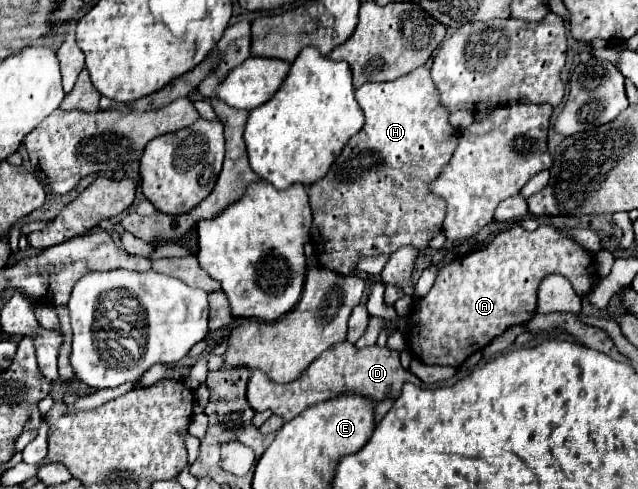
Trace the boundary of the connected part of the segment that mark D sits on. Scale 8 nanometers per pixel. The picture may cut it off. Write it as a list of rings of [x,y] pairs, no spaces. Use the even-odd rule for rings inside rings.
[[[339,342],[331,346],[327,352],[323,352],[303,374],[291,384],[275,384],[271,382],[261,370],[253,370],[249,386],[247,386],[247,400],[255,412],[271,410],[273,414],[281,416],[285,422],[299,416],[309,406],[315,406],[319,402],[325,402],[329,398],[337,398],[341,394],[361,394],[375,404],[389,398],[395,400],[401,394],[401,386],[405,382],[421,384],[423,382],[405,370],[399,360],[399,352],[395,350],[381,350],[379,346],[369,346],[363,350],[357,350],[349,342]]]

